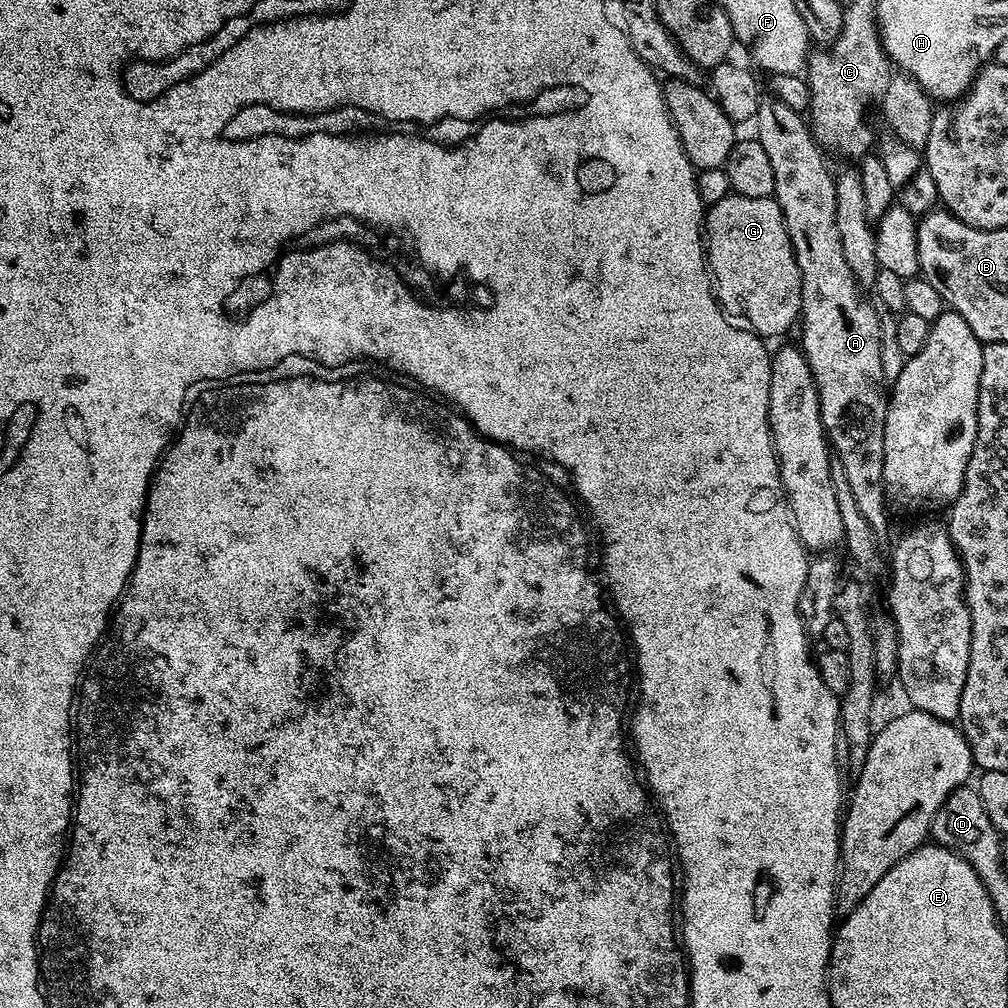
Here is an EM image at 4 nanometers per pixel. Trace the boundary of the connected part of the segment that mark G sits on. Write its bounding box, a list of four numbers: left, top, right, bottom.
[706,194,802,336]

